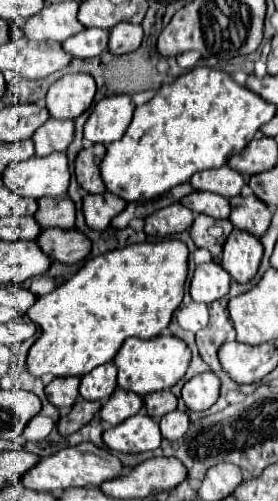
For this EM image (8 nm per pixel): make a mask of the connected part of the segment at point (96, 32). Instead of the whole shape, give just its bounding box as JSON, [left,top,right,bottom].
[62,29,108,59]

